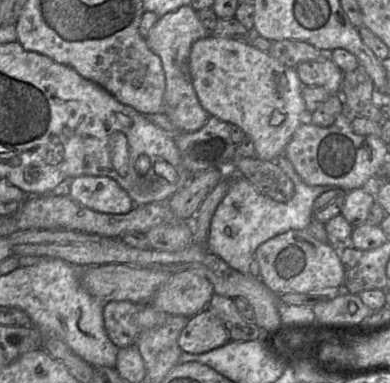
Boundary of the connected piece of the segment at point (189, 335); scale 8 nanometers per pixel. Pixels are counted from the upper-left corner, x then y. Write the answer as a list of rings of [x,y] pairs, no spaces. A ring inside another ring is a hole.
[[[208,308],[189,318],[178,345],[182,352],[205,353],[231,341],[222,321]]]

